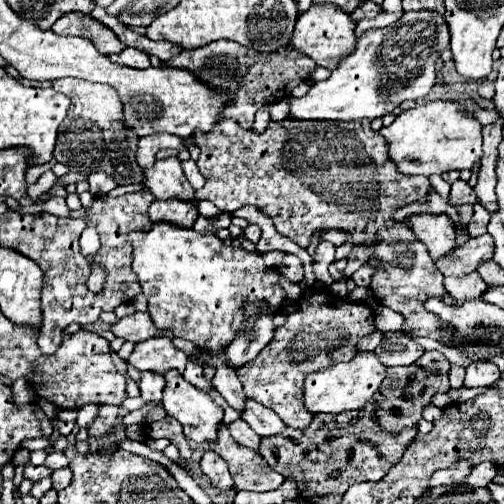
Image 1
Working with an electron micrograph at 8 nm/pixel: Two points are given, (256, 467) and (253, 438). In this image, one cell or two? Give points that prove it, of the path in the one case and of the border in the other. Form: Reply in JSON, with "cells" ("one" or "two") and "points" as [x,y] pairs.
{"cells":"two","points":[[226,424],[231,437],[237,443],[248,447],[250,450],[258,451]]}

